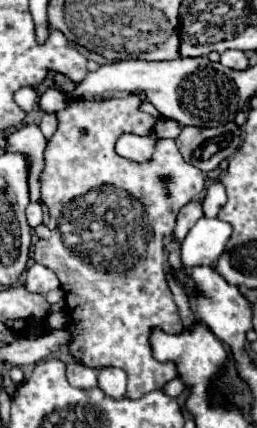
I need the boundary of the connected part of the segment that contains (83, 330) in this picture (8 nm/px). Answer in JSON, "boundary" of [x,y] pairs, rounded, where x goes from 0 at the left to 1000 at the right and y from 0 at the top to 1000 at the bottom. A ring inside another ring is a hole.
{"boundary":[[[498,224],[498,229],[467,229],[467,234],[389,234],[389,238],[350,238],[350,234],[304,234],[288,229],[280,238],[265,238],[265,248],[233,262],[218,262],[226,271],[226,299],[210,308],[210,318],[195,322],[187,332],[187,346],[179,346],[179,393],[163,402],[163,472],[187,481],[195,491],[195,519],[187,519],[187,533],[202,542],[195,561],[148,561],[140,575],[132,575],[132,607],[171,617],[179,626],[210,631],[233,664],[241,664],[241,678],[257,673],[257,720],[272,729],[272,757],[288,762],[288,794],[272,799],[272,818],[280,827],[335,855],[350,860],[389,860],[389,855],[459,855],[475,860],[490,874],[498,874],[498,911],[490,911],[490,930],[506,935],[529,935],[529,930],[553,930],[560,921],[591,916],[591,911],[623,911],[630,897],[646,897],[654,888],[685,883],[685,860],[677,850],[661,846],[607,846],[599,832],[591,832],[591,818],[584,818],[584,799],[576,799],[576,780],[584,780],[584,766],[630,766],[638,776],[700,776],[708,771],[708,748],[700,748],[700,734],[693,734],[693,715],[677,710],[677,696],[669,696],[669,678],[654,673],[654,659],[646,659],[646,593],[638,593],[638,556],[654,547],[669,547],[677,528],[685,528],[685,505],[700,495],[700,486],[716,477],[732,477],[739,467],[755,467],[786,439],[794,439],[794,421],[802,421],[802,402],[739,388],[716,379],[708,360],[693,355],[685,346],[685,332],[677,327],[623,327],[615,332],[615,346],[591,364],[584,379],[568,383],[521,383],[475,364],[459,364],[444,355],[444,336],[451,336],[451,322],[482,308],[521,308],[521,313],[584,313],[591,294],[599,294],[599,276],[568,262],[553,262],[545,252],[545,229],[537,224]]]}

